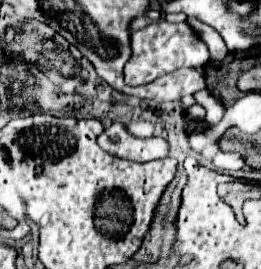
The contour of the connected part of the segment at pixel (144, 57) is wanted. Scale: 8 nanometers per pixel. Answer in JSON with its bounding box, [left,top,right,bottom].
[125,23,209,85]

